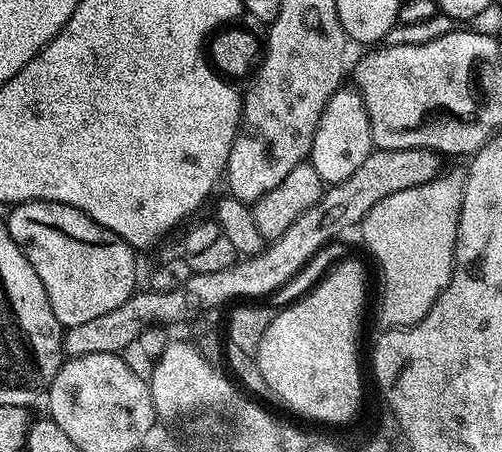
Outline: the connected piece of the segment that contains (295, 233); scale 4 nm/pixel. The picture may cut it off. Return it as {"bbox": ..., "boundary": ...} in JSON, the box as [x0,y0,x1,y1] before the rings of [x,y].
{"bbox":[63,148,442,356],"boundary":[[[377,148],[364,160],[363,166],[351,174],[343,182],[326,187],[321,194],[321,201],[311,210],[293,223],[275,241],[272,241],[258,256],[241,258],[227,270],[215,270],[211,274],[194,272],[179,290],[155,292],[152,290],[134,291],[132,296],[123,302],[123,306],[115,306],[107,314],[99,318],[91,318],[79,326],[65,328],[63,343],[65,356],[82,356],[83,354],[121,354],[125,347],[136,345],[139,334],[148,328],[170,326],[192,322],[202,312],[220,309],[220,304],[228,300],[233,302],[253,302],[258,298],[272,297],[280,290],[312,257],[316,252],[334,239],[344,228],[360,225],[366,214],[383,198],[391,194],[399,194],[399,190],[411,190],[415,186],[423,186],[431,182],[442,171],[442,157],[429,148],[408,148],[407,150],[391,150]]]}

